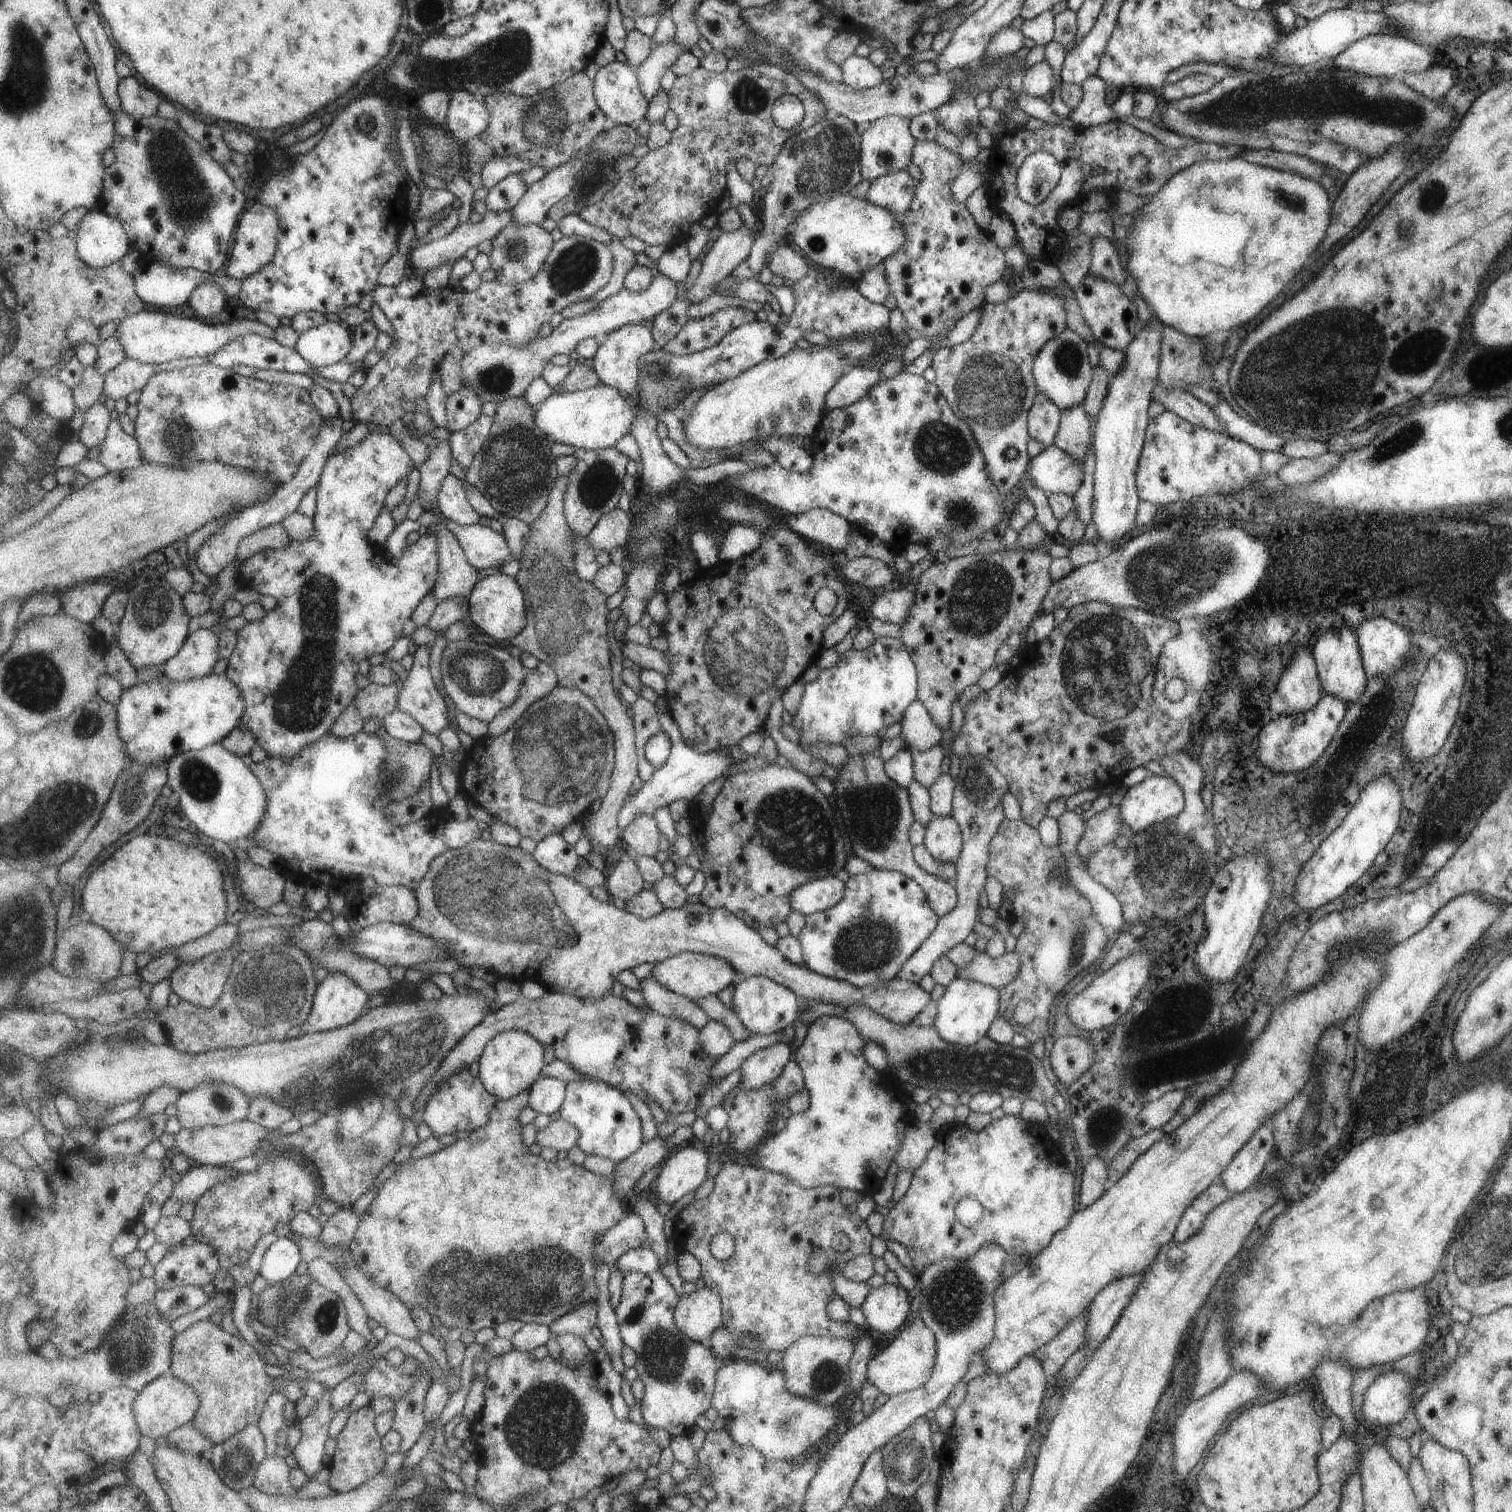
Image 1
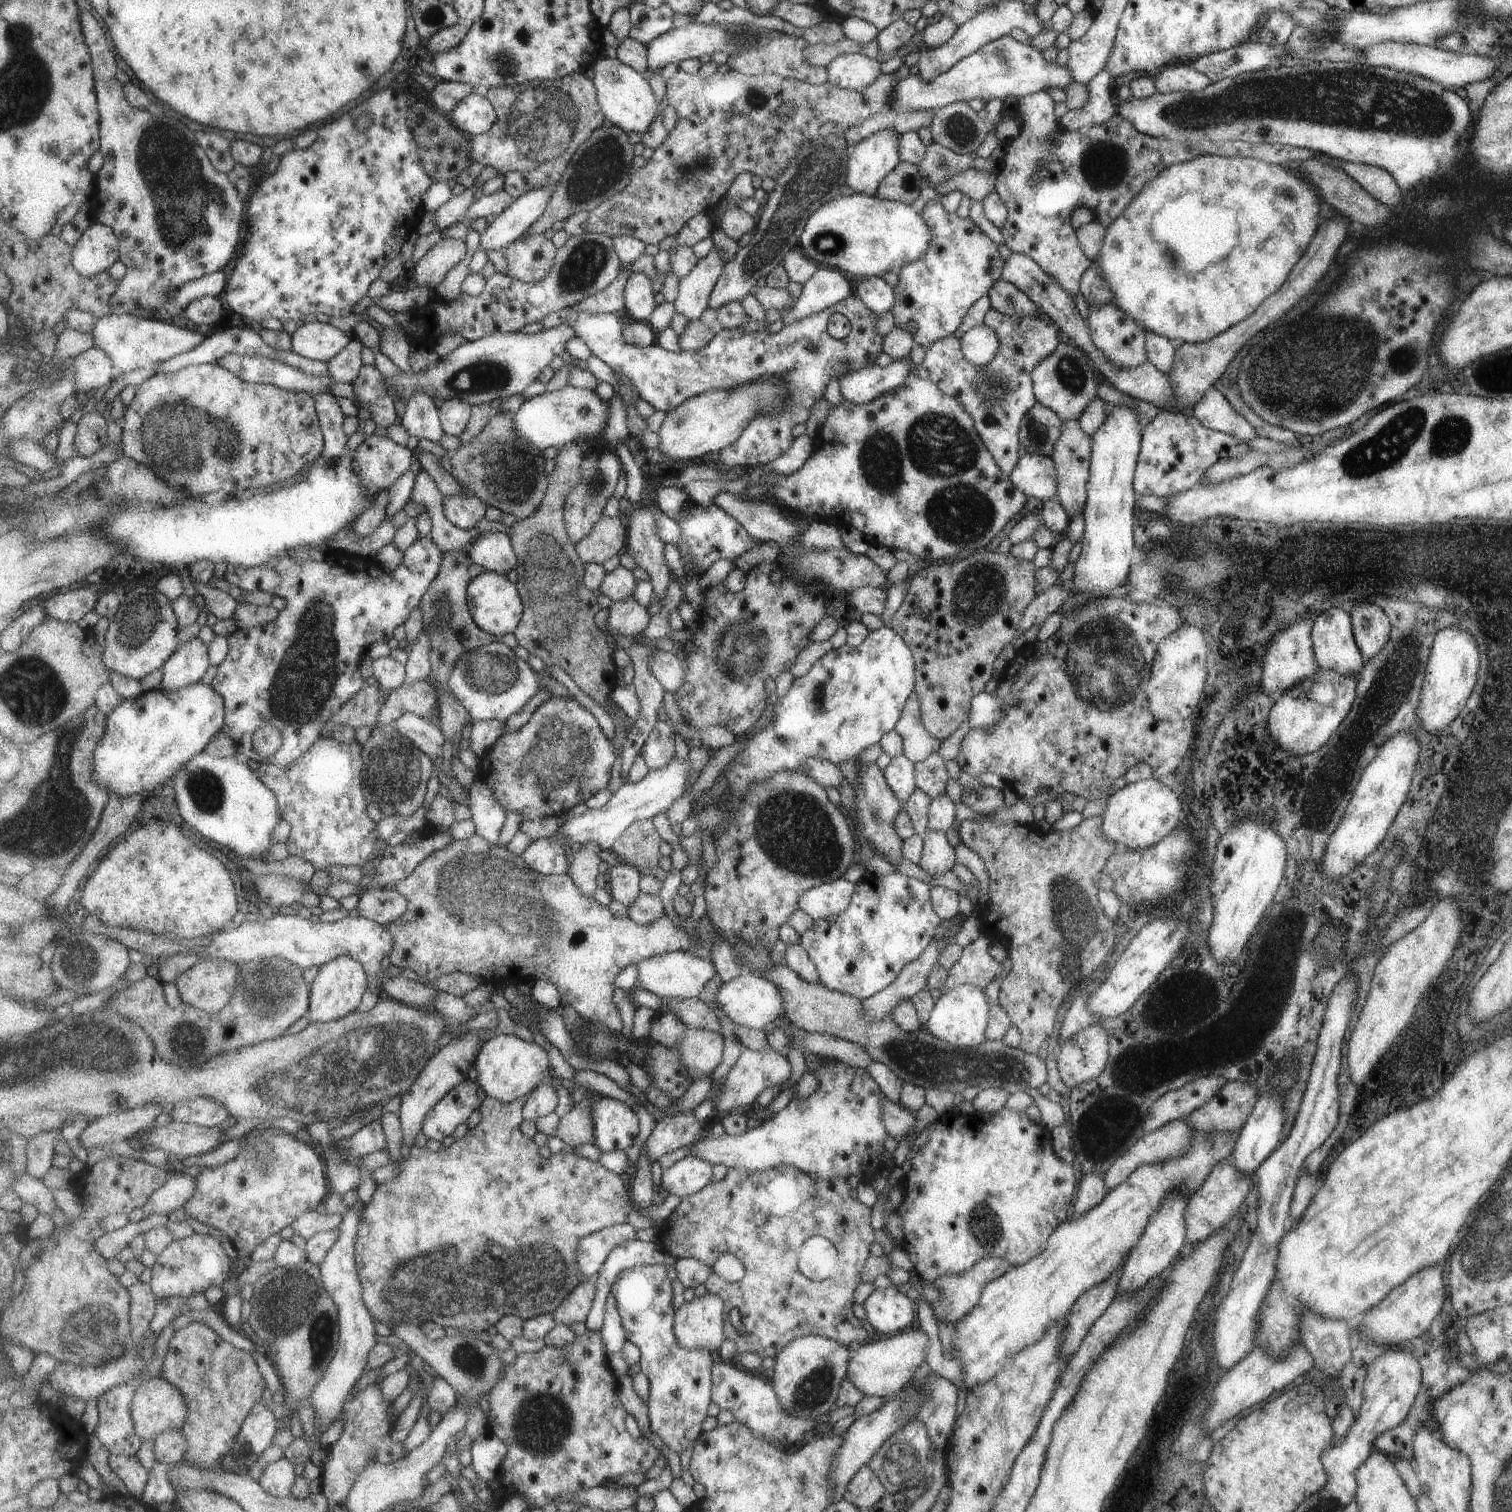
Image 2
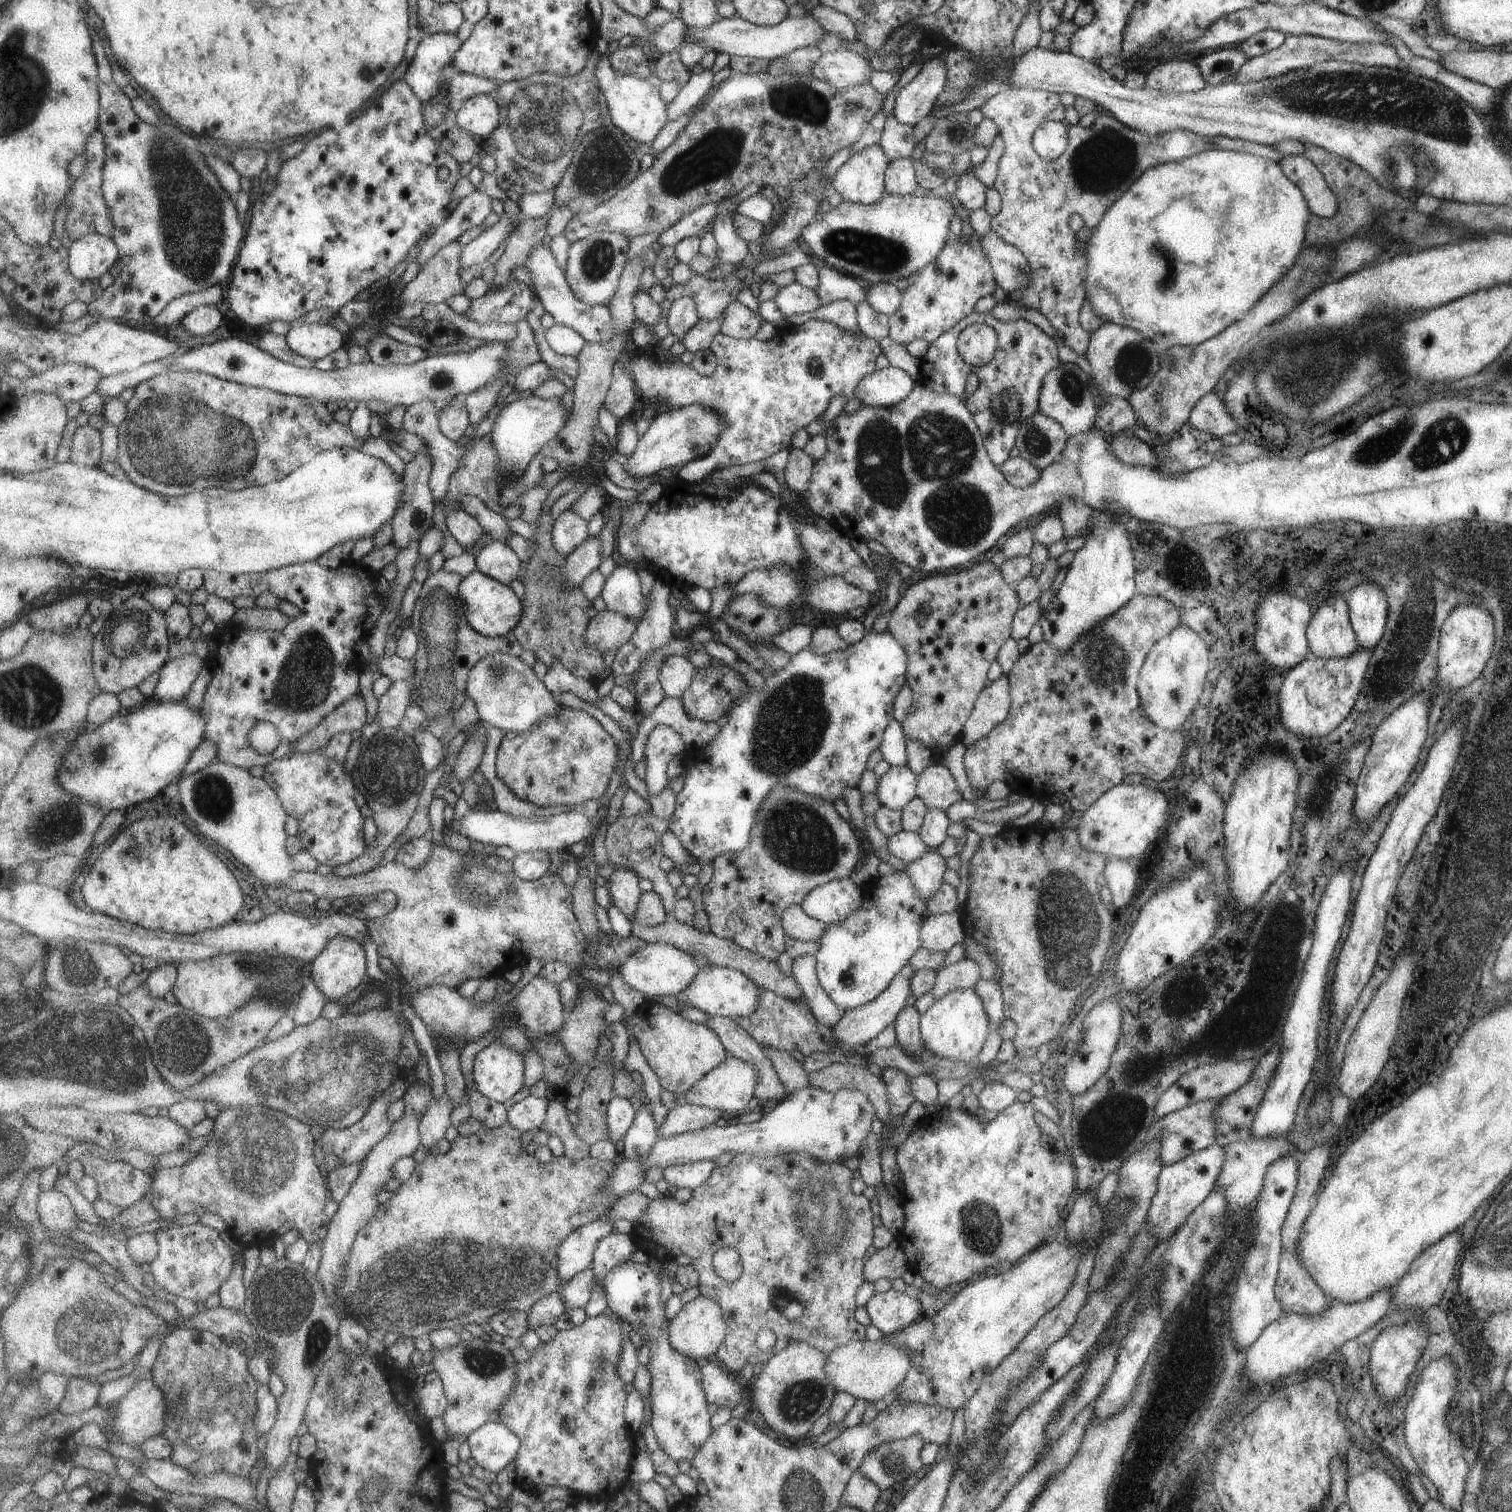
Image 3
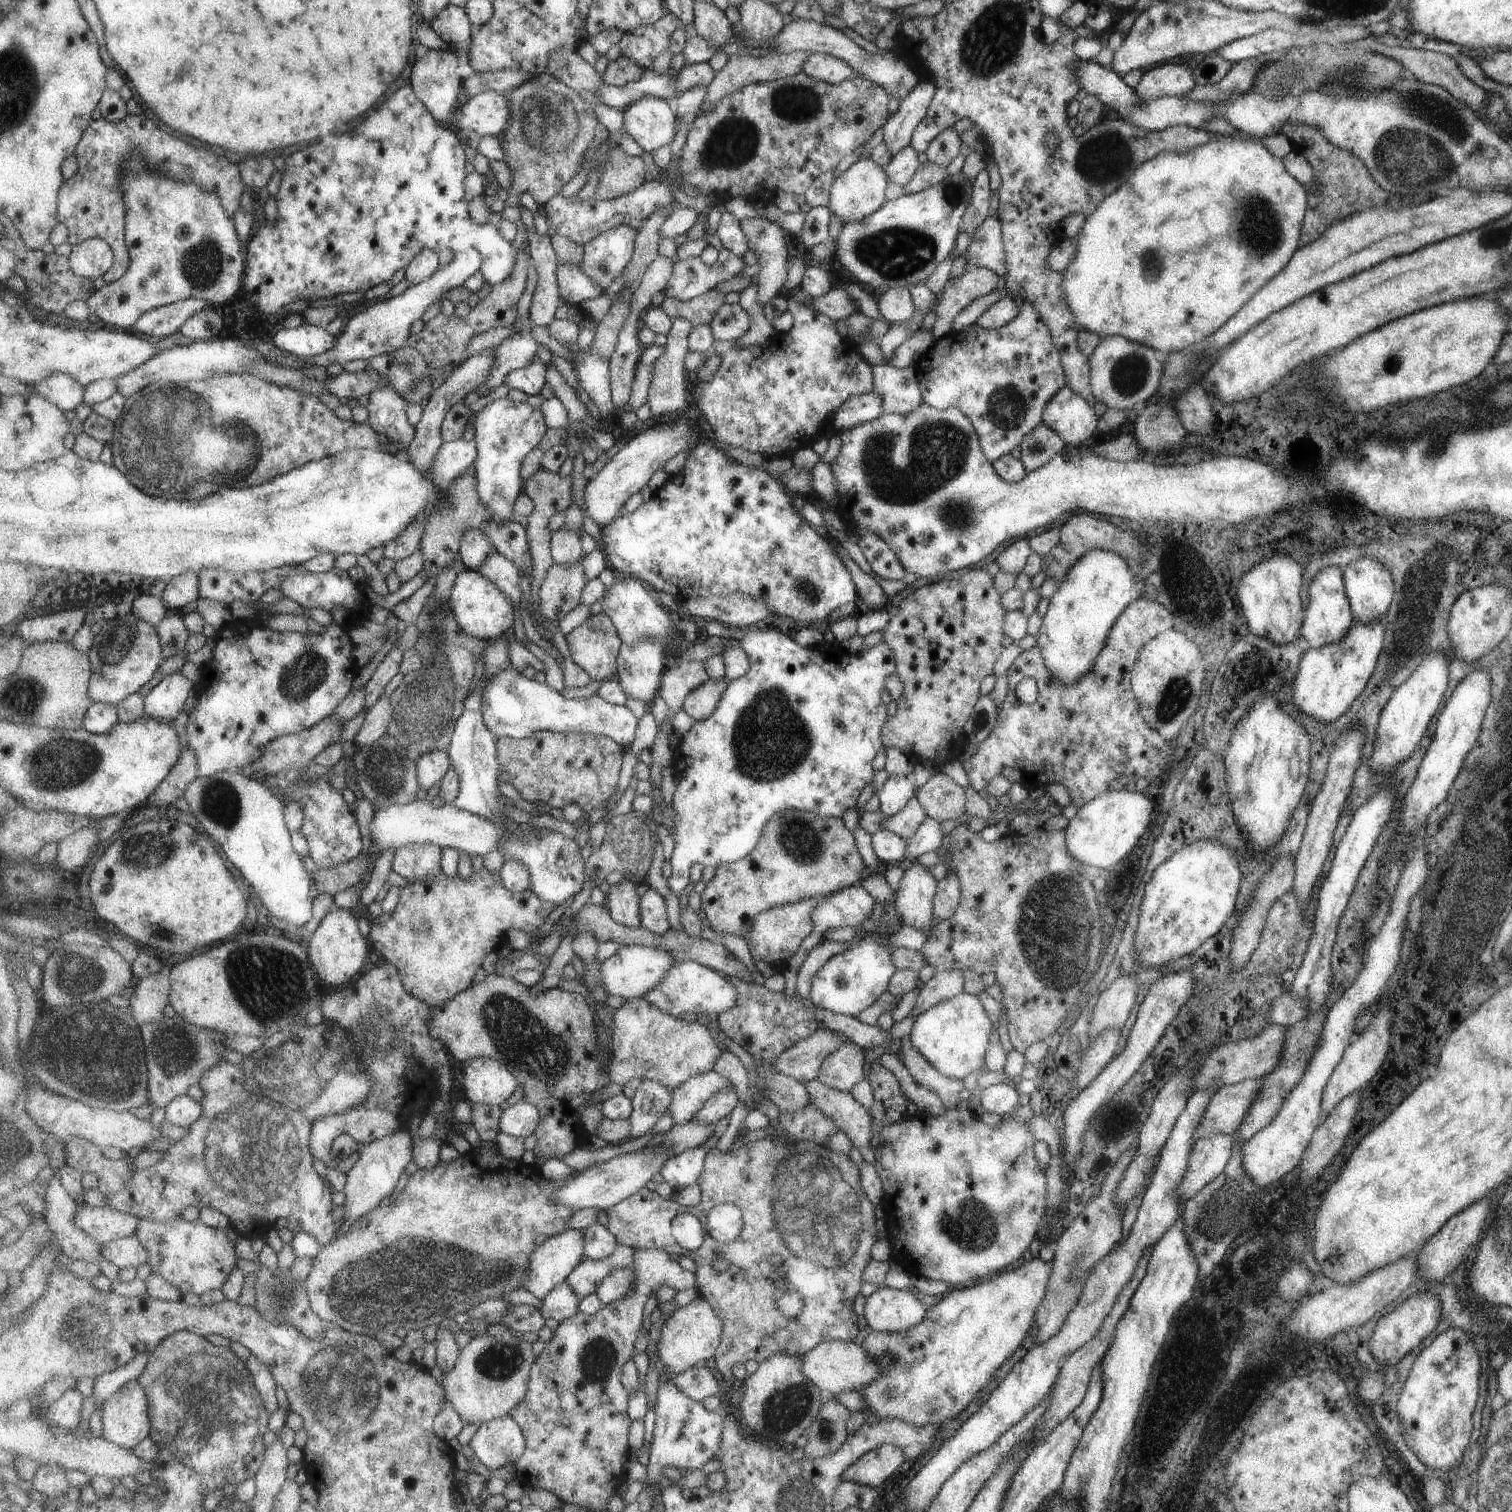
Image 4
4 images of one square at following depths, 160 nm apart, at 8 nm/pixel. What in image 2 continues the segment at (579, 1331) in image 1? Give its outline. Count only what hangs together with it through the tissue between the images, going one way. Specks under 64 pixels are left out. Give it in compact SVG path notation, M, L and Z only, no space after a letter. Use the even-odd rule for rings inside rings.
M596 1276L585 1278L583 1282L562 1302L554 1312L558 1325L573 1326L577 1322L585 1322L590 1315L596 1299Z

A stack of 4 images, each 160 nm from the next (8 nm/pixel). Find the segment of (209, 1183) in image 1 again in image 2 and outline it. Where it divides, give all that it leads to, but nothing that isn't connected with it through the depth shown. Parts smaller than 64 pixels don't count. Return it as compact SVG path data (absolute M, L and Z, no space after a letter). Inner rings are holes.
M183 1172L172 1174L170 1179L158 1188L143 1206L144 1217L153 1213L171 1214L186 1205L196 1193L196 1178Z

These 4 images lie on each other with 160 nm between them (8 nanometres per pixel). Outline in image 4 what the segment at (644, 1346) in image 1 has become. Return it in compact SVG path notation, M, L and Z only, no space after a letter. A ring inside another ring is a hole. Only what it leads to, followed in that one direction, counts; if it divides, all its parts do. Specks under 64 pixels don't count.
M632 1267L614 1268L598 1286L596 1294L603 1305L610 1305L629 1296L634 1291L635 1285L636 1272ZM661 1372L655 1399L657 1420L647 1466L647 1486L663 1477L667 1467L685 1468L688 1471L700 1469L705 1462L716 1458L722 1443L725 1417L707 1410L700 1401L693 1400L672 1380L673 1377Z

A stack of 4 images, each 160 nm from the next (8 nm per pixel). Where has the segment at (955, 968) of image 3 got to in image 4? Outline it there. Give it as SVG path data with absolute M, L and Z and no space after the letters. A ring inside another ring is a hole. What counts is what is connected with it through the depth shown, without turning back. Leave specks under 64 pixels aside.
M960 969L935 971L921 986L910 1013L917 1016L936 1002L960 993L963 983L964 978Z

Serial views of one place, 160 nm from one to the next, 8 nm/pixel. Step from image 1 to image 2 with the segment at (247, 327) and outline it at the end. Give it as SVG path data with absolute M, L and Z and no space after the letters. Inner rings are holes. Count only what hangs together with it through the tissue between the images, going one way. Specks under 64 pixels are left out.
M111 314L101 317L92 332L95 347L102 348L114 362L115 372L133 372L137 368L145 368L153 362L162 363L180 354L188 353L197 348L207 337L201 332L189 328L167 324L161 320L137 318L133 314Z

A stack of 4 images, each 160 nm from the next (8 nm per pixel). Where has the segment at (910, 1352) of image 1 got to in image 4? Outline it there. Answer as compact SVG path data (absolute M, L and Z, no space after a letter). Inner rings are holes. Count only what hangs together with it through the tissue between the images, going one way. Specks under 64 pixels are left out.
M823 1341L822 1344L817 1344L813 1349L802 1354L801 1358L802 1373L817 1385L824 1395L829 1396L857 1391L862 1386L869 1385L879 1376L879 1373L882 1373L882 1367L861 1345L854 1344L853 1341Z

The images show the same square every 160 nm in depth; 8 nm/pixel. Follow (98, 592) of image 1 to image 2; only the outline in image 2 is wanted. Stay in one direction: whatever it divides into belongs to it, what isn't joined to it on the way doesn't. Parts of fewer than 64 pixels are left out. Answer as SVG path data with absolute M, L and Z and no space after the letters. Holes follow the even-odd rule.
M85 586L85 588L77 588L51 595L43 602L43 607L50 618L77 622L87 612L94 610L99 599L97 590Z

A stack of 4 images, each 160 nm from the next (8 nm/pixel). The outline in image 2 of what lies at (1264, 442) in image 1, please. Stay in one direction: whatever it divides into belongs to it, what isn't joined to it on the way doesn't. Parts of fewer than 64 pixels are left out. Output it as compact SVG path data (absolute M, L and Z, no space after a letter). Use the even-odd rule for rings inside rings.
M1213 387L1205 392L1201 400L1193 404L1191 414L1199 419L1203 426L1228 435L1235 435L1243 442L1257 438L1255 429L1249 425L1249 422L1233 411L1223 394Z

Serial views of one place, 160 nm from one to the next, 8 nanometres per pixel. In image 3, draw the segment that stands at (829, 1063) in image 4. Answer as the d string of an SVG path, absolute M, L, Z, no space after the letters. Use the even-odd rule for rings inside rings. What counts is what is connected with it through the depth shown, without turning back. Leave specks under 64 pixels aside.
M833 1063L828 1067L807 1074L808 1086L816 1089L835 1092L842 1088L857 1089L875 1107L875 1116L883 1123L889 1117L889 1103L887 1102L886 1088L880 1076L873 1075L861 1066Z

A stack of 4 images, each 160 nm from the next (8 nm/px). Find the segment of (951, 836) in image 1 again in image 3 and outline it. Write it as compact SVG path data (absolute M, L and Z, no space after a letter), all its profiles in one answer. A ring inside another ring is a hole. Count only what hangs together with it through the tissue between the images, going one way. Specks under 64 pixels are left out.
M936 848L925 851L918 859L907 864L904 873L908 874L919 898L926 902L942 886L941 874L945 872L945 862Z

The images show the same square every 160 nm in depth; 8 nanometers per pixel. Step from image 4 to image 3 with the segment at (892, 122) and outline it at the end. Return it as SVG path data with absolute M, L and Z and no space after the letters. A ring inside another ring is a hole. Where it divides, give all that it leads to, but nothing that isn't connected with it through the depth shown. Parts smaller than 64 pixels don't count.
M931 57L923 62L919 72L896 94L892 111L897 122L912 127L918 120L927 117L945 82L943 60Z

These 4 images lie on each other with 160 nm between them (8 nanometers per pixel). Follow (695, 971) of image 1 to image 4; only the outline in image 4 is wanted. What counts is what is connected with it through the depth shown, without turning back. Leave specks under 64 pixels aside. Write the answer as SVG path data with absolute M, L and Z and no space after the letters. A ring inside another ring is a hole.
M623 945L602 964L602 981L610 995L636 999L647 996L667 976L668 970L677 963L668 950L643 945Z

